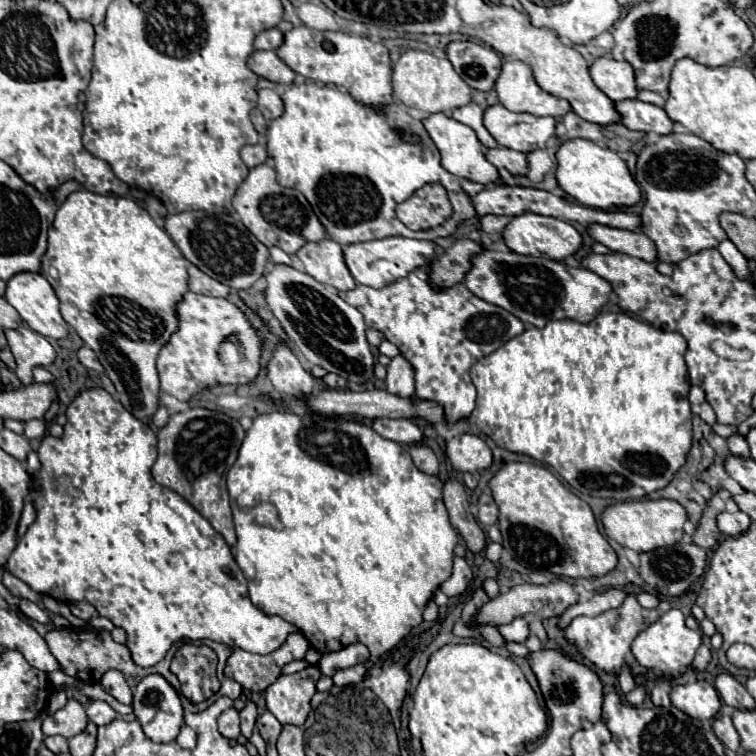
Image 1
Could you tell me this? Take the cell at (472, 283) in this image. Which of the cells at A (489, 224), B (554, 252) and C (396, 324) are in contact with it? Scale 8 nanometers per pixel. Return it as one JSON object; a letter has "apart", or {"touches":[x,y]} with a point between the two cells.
{"A":"apart","B":{"touches":[535,256]},"C":{"touches":[491,303]}}

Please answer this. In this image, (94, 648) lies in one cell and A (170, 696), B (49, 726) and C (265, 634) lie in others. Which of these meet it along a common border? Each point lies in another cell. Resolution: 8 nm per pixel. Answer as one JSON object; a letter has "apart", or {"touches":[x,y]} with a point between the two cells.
{"A":{"touches":[163,676]},"B":"apart","C":{"touches":[154,664]}}

